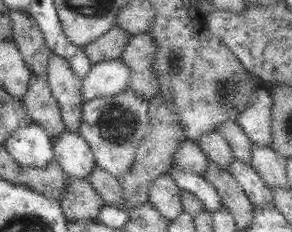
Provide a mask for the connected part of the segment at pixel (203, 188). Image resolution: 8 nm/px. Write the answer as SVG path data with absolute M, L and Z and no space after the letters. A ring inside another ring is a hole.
M170 166L168 173L174 179L177 187L196 195L204 203L205 210L209 213L219 208L225 208L222 205L221 196L203 175L191 173L175 166Z

